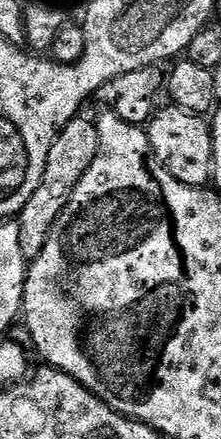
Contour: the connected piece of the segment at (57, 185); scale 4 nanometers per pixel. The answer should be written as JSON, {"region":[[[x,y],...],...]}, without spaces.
{"region":[[[83,119],[71,120],[65,126],[65,130],[61,130],[61,134],[53,142],[53,150],[49,150],[41,186],[33,190],[33,198],[29,198],[29,202],[25,202],[25,206],[19,211],[17,223],[21,230],[21,254],[25,254],[29,262],[36,260],[41,254],[55,220],[65,210],[75,187],[81,182],[89,166],[93,166],[93,162],[97,159],[99,135],[94,123],[90,119],[88,121]]]}

